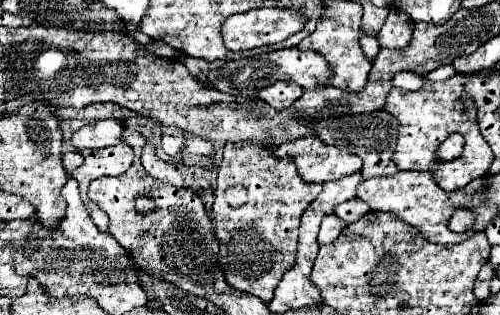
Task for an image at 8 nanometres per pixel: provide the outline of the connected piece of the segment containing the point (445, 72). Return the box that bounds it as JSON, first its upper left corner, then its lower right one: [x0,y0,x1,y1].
[423,65,456,80]

